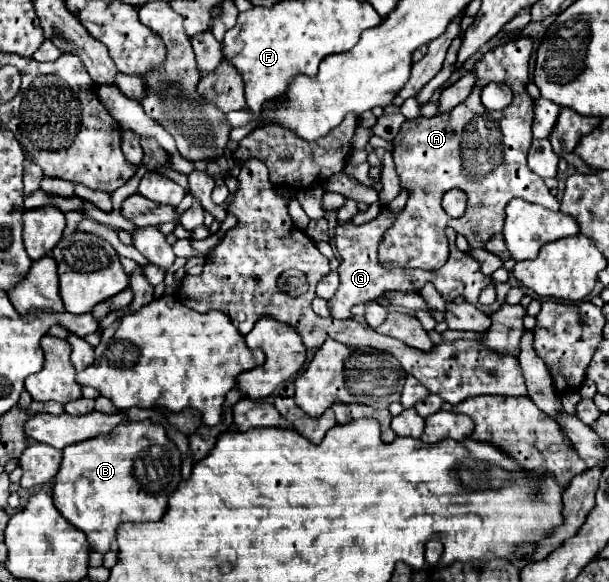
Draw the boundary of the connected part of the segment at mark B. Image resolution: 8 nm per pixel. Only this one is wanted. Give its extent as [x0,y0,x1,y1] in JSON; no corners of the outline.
[54,421,182,553]

